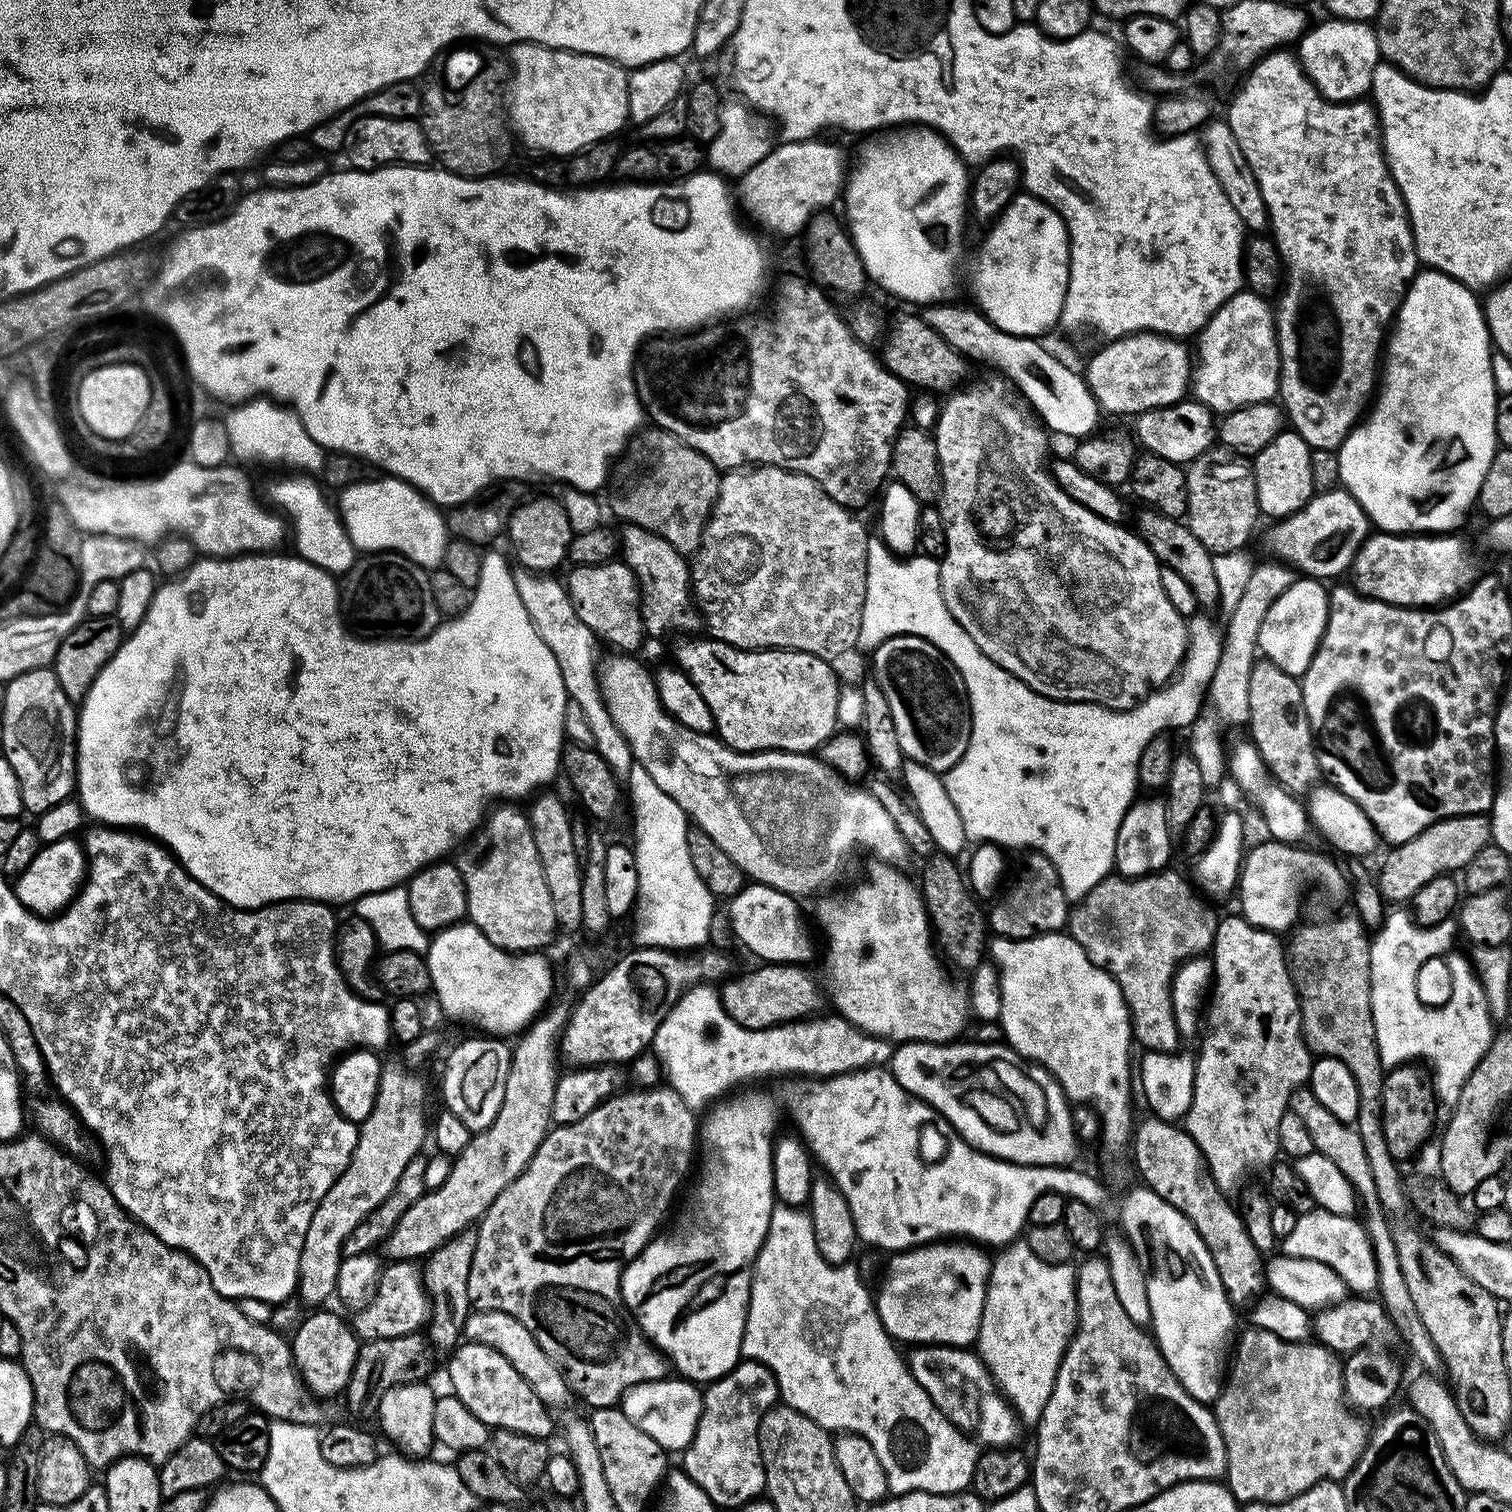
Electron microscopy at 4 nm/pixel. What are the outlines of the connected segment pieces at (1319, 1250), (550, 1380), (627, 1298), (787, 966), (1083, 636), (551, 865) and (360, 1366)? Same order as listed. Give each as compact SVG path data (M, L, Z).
M1312 1208L1312 1211L1301 1213L1297 1217L1293 1230L1281 1241L1281 1251L1288 1256L1306 1257L1330 1266L1357 1295L1373 1293L1377 1289L1375 1252L1365 1225L1355 1220L1352 1216L1336 1215L1321 1208Z
M472 1310L464 1323L462 1336L467 1343L490 1346L498 1350L498 1354L502 1354L502 1358L506 1358L506 1362L510 1362L510 1366L514 1366L514 1370L518 1370L522 1378L526 1378L530 1390L538 1394L538 1398L548 1409L557 1410L568 1399L573 1399L572 1387L568 1385L562 1369L552 1361L550 1354L546 1354L546 1350L542 1350L542 1346L538 1346L534 1334L530 1334L530 1330L526 1330L526 1326L518 1322L518 1318L510 1318L510 1314L502 1314L498 1310Z
M744 1092L741 1096L729 1095L719 1102L713 1103L707 1109L708 1117L703 1117L698 1128L698 1172L700 1177L696 1180L696 1189L692 1192L692 1201L684 1212L684 1217L673 1226L672 1232L661 1231L653 1236L652 1241L640 1251L629 1264L625 1264L624 1273L620 1279L620 1289L624 1299L624 1307L628 1309L633 1321L644 1331L645 1336L651 1340L659 1352L663 1352L669 1365L676 1368L681 1377L695 1382L700 1386L707 1386L714 1380L720 1380L741 1363L740 1347L746 1326L746 1314L750 1302L750 1286L752 1284L751 1271L745 1270L756 1263L756 1255L760 1252L762 1242L768 1233L772 1209L777 1207L776 1191L774 1190L774 1174L772 1173L772 1149L776 1132L776 1104L764 1092Z
M765 963L760 967L741 976L733 975L719 985L721 1004L738 1025L762 1030L793 1020L807 1020L821 1011L822 984L818 976L816 981L815 974L807 972L807 967L799 963Z
M1003 379L1000 380L984 380L981 384L972 384L965 392L953 391L947 397L949 400L943 401L934 425L940 463L938 507L946 534L944 555L939 557L940 589L946 602L946 610L950 610L958 626L962 626L962 630L966 630L970 638L974 638L978 650L982 650L982 654L986 654L990 662L1002 666L1002 670L1026 682L1030 690L1051 700L1077 700L1083 704L1100 704L1104 708L1117 710L1132 708L1154 690L1163 688L1179 672L1180 665L1188 655L1188 620L1178 614L1170 598L1166 598L1166 590L1162 590L1162 565L1150 550L1150 546L1146 546L1146 542L1140 539L1135 531L1127 532L1124 526L1106 522L1098 518L1098 514L1086 510L1086 506L1074 502L1074 498L1065 494L1052 480L1046 460L1044 464L1044 451L1048 448L1047 442L1044 441L1045 429L1039 423L1004 424L1004 420L1022 419L1025 409L1012 404L1013 393L1009 385Z
M544 790L526 808L528 821L534 834L534 846L538 846L538 858L542 862L542 874L550 889L550 903L554 905L554 918L561 929L580 928L582 922L582 856L576 853L576 832L568 817L568 808L554 793Z
M423 1331L402 1334L398 1338L363 1341L346 1389L349 1410L354 1415L371 1421L386 1390L394 1390L394 1386L403 1384L419 1384L429 1379L427 1376L432 1372L432 1355L434 1349Z

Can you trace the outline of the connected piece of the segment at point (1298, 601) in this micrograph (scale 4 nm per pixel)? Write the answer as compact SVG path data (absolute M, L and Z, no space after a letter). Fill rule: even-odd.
M1315 578L1293 579L1292 585L1279 596L1274 606L1266 610L1266 618L1262 618L1258 642L1263 659L1274 662L1274 666L1286 670L1286 674L1303 677L1326 630L1329 599L1329 589L1321 581Z

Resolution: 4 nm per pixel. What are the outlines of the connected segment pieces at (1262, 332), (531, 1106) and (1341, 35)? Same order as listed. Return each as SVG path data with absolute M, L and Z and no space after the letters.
M1249 290L1235 292L1212 315L1210 322L1206 322L1204 329L1198 333L1196 342L1190 392L1196 402L1204 404L1213 414L1232 412L1235 408L1251 404L1266 404L1270 398L1279 395L1280 365L1274 339L1274 316L1270 311L1269 301L1259 292Z
M553 1003L544 1009L515 1041L512 1048L512 1061L510 1062L510 1074L506 1074L506 1094L502 1094L502 1106L498 1110L498 1118L490 1122L488 1128L475 1133L472 1141L462 1150L459 1156L452 1160L452 1169L442 1182L442 1186L429 1188L424 1191L422 1198L402 1214L402 1222L394 1226L394 1230L383 1242L382 1252L389 1257L389 1261L410 1260L413 1262L423 1261L431 1256L434 1250L438 1250L447 1240L453 1240L459 1232L467 1232L479 1221L480 1217L488 1211L488 1208L526 1170L526 1166L534 1158L538 1146L544 1141L550 1131L550 1117L552 1115L552 1103L554 1102L554 1090L558 1079L556 1072L556 1060L558 1064L558 1045L564 1027L568 1024L569 1005Z
M1327 19L1321 24L1312 24L1300 36L1298 59L1301 68L1328 100L1351 102L1367 97L1372 91L1374 70L1382 60L1375 27L1363 20Z

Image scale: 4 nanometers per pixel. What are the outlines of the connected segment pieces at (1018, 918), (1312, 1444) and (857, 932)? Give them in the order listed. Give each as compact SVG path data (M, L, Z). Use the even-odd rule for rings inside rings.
M1029 851L1025 856L1028 857L1021 862L1012 881L1003 885L991 905L993 908L989 907L986 912L987 927L991 931L993 928L996 936L1004 936L1008 940L1025 940L1047 932L1058 932L1068 922L1070 902L1066 898L1066 890L1062 890L1058 870L1054 870L1054 862L1040 852Z
M1255 1326L1243 1332L1244 1329L1235 1341L1224 1389L1214 1405L1218 1430L1226 1446L1229 1491L1241 1505L1281 1504L1323 1480L1343 1481L1360 1460L1370 1428L1364 1425L1365 1417L1353 1411L1344 1399L1341 1357L1319 1342L1283 1340Z
M888 862L873 863L868 868L868 881L858 885L845 900L828 896L815 901L816 920L824 931L823 979L827 995L828 992L832 995L832 1004L836 1007L833 1009L861 1031L891 1042L947 1044L955 1041L970 1021L969 989L944 976L945 965L934 943L934 925L919 887L896 869L899 867Z

